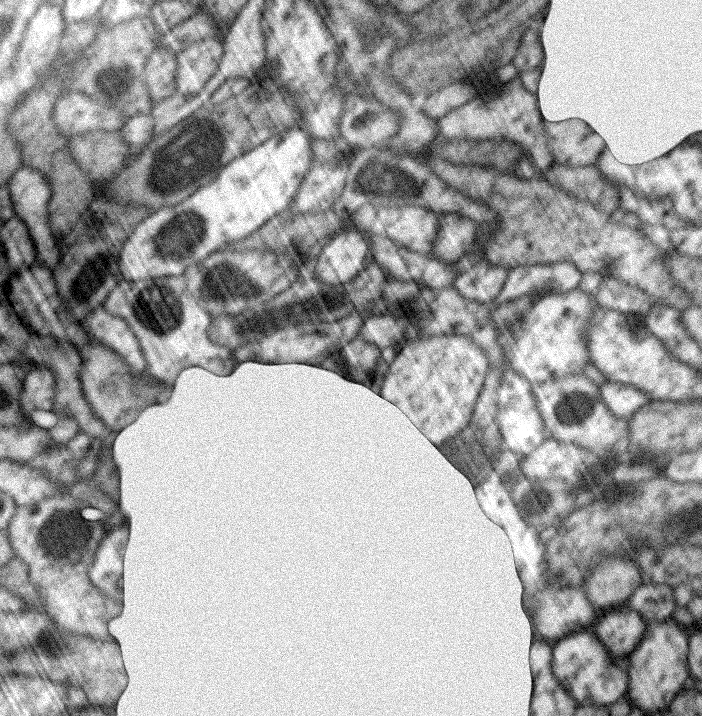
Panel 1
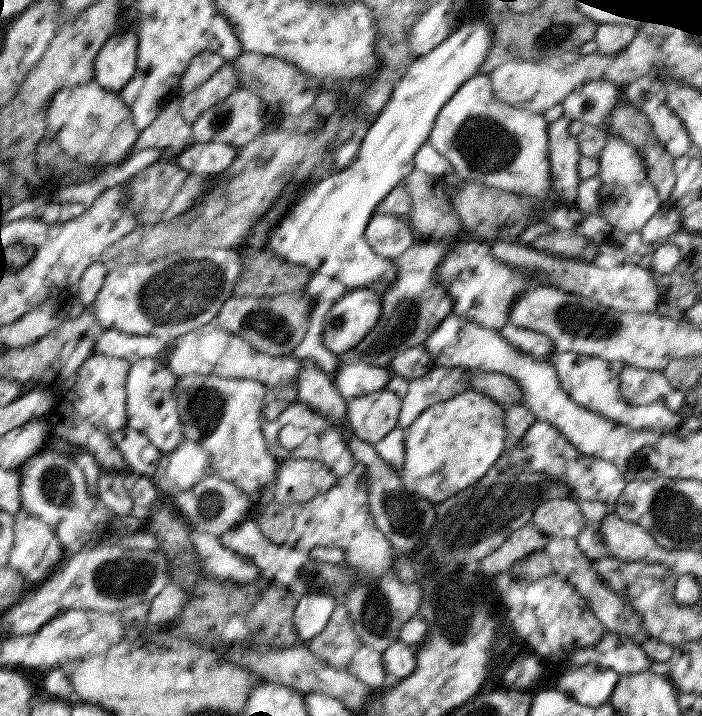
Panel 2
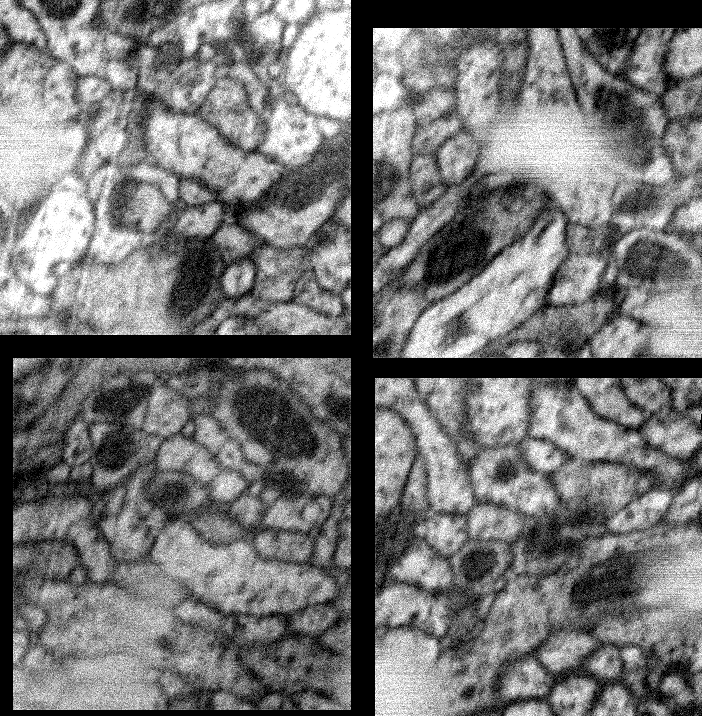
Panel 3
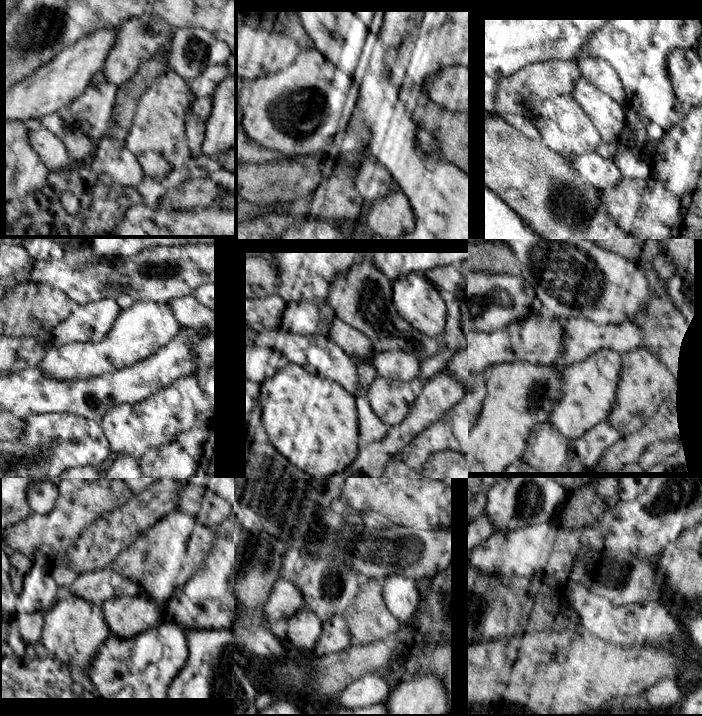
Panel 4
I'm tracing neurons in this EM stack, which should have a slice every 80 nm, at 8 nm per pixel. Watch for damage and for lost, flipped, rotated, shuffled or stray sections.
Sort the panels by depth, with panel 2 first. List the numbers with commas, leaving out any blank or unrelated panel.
2, 4, 1, 3

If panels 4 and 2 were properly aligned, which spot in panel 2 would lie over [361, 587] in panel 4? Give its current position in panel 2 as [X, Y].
[350, 619]

